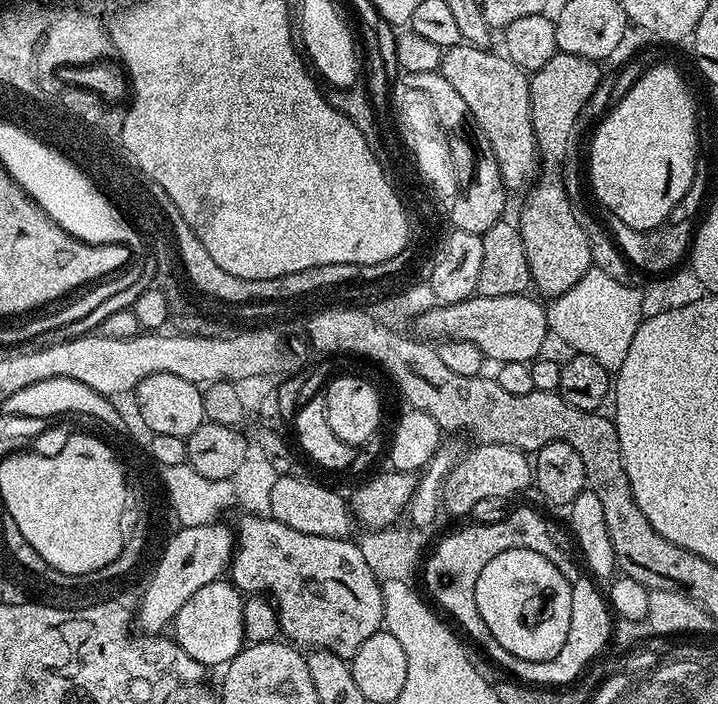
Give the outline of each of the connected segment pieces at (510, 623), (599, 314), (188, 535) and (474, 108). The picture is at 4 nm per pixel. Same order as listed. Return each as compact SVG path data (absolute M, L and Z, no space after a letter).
M506 550L498 554L498 558L490 558L486 566L482 566L482 574L478 574L478 582L474 586L474 602L478 602L478 614L482 614L482 622L490 626L490 634L498 638L498 646L510 650L523 660L553 660L562 650L562 642L566 642L566 634L570 634L570 618L572 607L572 585L569 577L560 572L554 562L542 558L534 550Z
M594 266L585 276L578 278L578 282L574 282L574 286L570 286L570 290L555 297L547 305L546 311L549 333L570 342L575 353L581 352L594 358L594 362L601 364L610 374L615 374L622 366L622 362L626 362L626 350L630 350L630 342L634 342L634 334L645 317L643 291L639 287L636 289L636 286L632 284L623 284L615 278L610 278L610 274L602 274L602 270L598 270Z
M224 522L190 526L167 537L163 551L153 567L147 591L140 599L138 628L144 634L160 634L176 619L186 601L210 582L221 579L229 571L237 539Z
M461 42L453 48L443 49L438 71L446 78L446 82L450 82L450 86L454 86L454 90L458 90L458 95L462 98L462 102L466 102L486 142L490 142L490 150L494 150L494 158L498 162L498 170L504 179L505 189L521 188L524 190L535 181L542 164L536 147L536 131L532 125L532 95L528 85L530 76L523 68L519 68L517 64L509 60L507 55L497 52L475 48L472 44Z

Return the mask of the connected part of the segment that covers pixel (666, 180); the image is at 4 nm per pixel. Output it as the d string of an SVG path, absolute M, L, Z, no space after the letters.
M660 64L642 73L617 102L616 109L597 126L592 136L592 153L588 156L592 188L615 219L634 226L634 230L650 230L668 220L670 210L678 206L678 198L686 194L696 167L696 108L692 105L688 84L678 69Z

